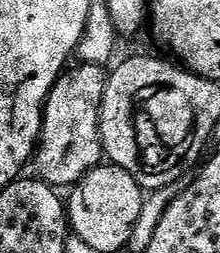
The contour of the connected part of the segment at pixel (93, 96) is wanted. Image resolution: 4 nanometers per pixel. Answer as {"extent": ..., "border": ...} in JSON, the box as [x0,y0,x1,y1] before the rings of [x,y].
{"extent":[34,64,106,188],"border":[[[80,64],[77,67],[61,74],[44,102],[44,125],[40,127],[34,167],[39,181],[53,188],[75,186],[102,162],[100,105],[104,99],[106,74],[98,66]]]}

